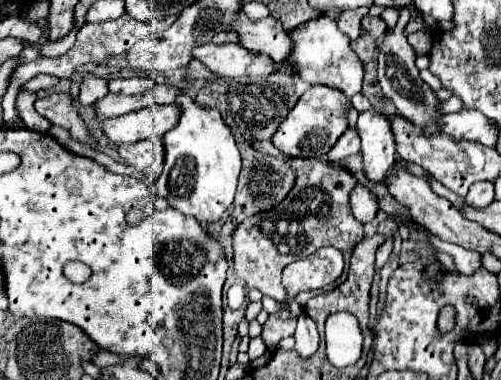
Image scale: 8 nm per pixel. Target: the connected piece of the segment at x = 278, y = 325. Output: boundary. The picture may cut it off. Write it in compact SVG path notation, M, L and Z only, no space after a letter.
M270 315L268 321L264 323L262 339L264 339L266 347L274 347L280 339L294 335L294 329L296 329L294 319L278 319L278 317Z

